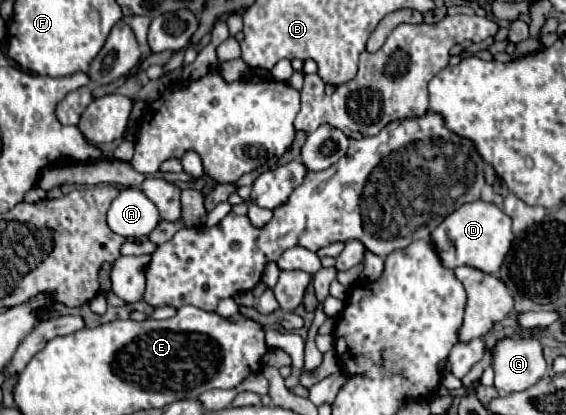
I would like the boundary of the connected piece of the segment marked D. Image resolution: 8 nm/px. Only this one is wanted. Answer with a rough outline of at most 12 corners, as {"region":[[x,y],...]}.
{"region":[[495,203],[461,205],[431,233],[445,267],[497,273],[513,237]]}

